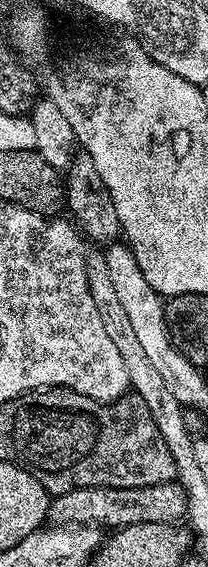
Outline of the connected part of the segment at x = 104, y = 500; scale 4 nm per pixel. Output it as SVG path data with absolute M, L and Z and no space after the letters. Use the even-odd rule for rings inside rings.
M178 482L148 487L82 487L52 498L47 518L57 527L98 527L118 529L138 523L170 523L187 513L187 495Z

